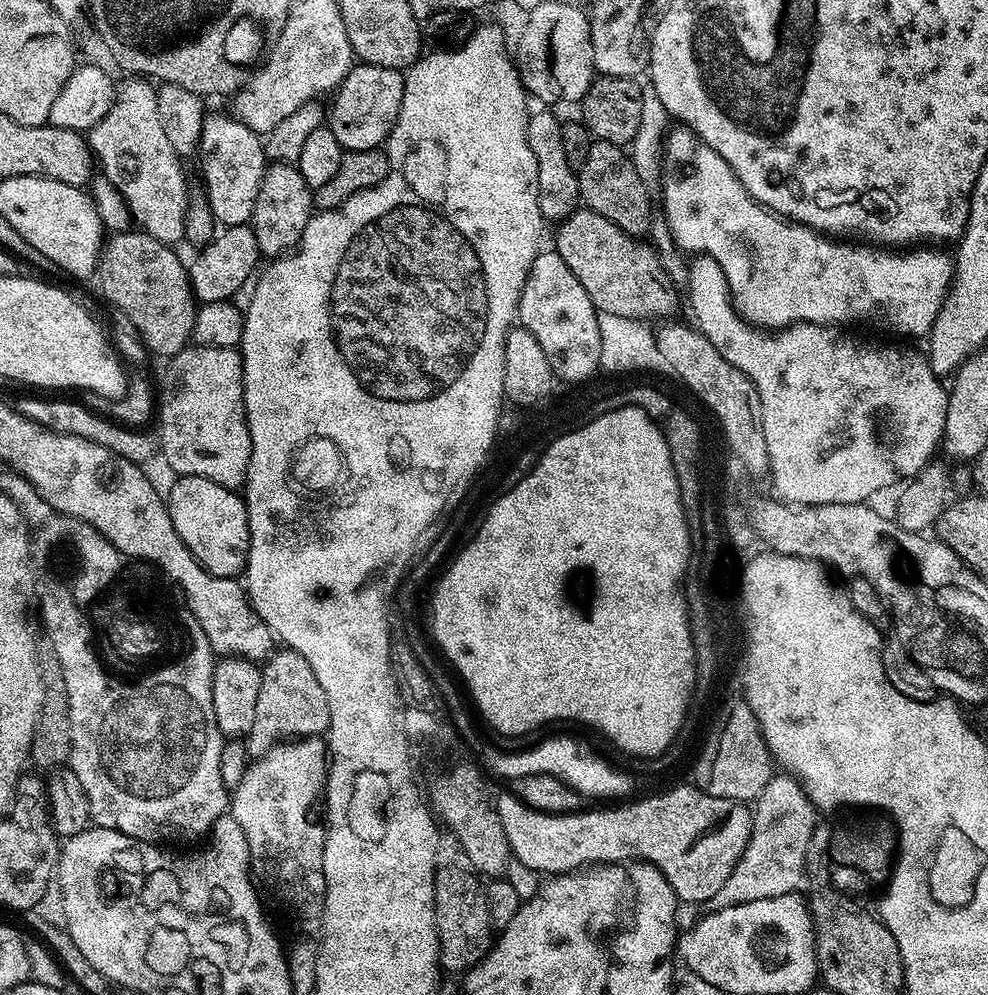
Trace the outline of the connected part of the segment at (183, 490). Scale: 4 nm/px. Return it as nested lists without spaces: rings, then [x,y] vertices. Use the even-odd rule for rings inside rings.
[[[177,475],[172,489],[166,492],[166,503],[170,522],[174,522],[174,530],[178,530],[181,544],[187,546],[193,558],[198,561],[212,576],[239,577],[248,563],[248,547],[250,546],[250,526],[248,525],[248,508],[239,491],[218,486],[218,482],[210,482],[210,478],[201,476]]]

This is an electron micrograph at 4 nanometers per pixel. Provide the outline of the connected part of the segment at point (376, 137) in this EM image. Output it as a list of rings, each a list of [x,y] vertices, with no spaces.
[[[363,62],[346,74],[332,100],[330,127],[334,138],[349,152],[379,148],[392,133],[398,110],[402,106],[405,73],[399,68],[383,68]]]

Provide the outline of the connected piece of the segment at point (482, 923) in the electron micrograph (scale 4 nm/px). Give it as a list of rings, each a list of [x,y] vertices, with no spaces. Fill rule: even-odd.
[[[441,865],[435,876],[435,922],[440,966],[445,972],[465,973],[484,957],[494,943],[494,925],[479,877],[467,867]]]

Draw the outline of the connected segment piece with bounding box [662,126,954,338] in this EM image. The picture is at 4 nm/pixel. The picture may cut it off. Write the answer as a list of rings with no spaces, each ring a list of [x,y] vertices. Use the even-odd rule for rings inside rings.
[[[672,126],[667,129],[662,143],[663,159],[668,159],[674,167],[680,168],[680,176],[668,176],[664,180],[664,220],[668,223],[668,232],[672,240],[684,252],[692,252],[696,256],[709,256],[722,266],[726,274],[728,291],[732,298],[732,307],[736,309],[743,321],[761,330],[779,330],[788,327],[789,324],[822,324],[825,326],[844,326],[840,324],[873,324],[876,328],[885,328],[896,336],[920,336],[927,337],[932,330],[932,324],[936,320],[940,308],[944,305],[944,297],[948,295],[949,287],[954,279],[954,260],[944,250],[937,250],[932,246],[912,246],[907,250],[893,250],[888,246],[877,246],[871,242],[853,242],[848,238],[833,238],[823,232],[815,232],[804,224],[798,224],[770,211],[763,204],[758,203],[754,197],[738,182],[734,170],[706,142],[702,142],[699,136],[690,128],[683,126]]]

